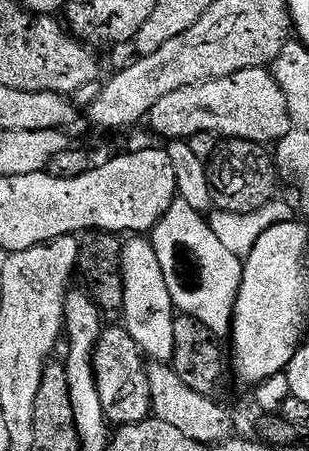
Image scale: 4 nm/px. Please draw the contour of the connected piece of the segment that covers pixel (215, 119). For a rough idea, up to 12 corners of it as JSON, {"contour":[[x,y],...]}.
{"contour":[[268,68],[179,87],[147,125],[269,147],[289,129]]}

